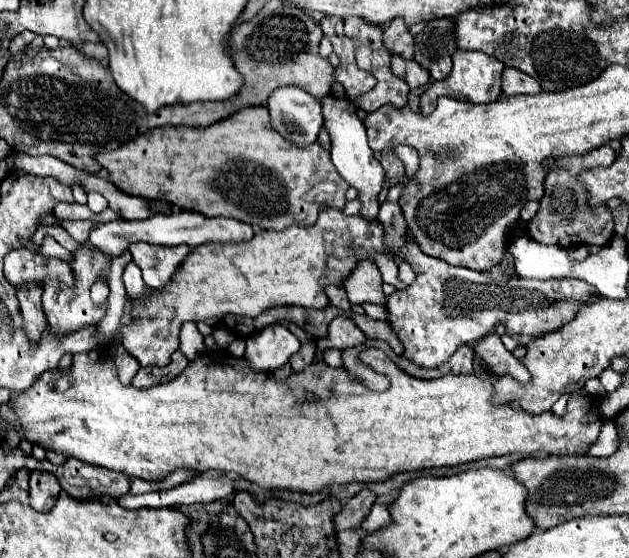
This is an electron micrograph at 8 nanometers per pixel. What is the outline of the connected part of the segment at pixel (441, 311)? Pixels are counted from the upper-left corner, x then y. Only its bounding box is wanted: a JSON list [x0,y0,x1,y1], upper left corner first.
[379,201,599,369]

